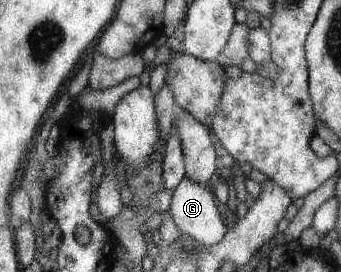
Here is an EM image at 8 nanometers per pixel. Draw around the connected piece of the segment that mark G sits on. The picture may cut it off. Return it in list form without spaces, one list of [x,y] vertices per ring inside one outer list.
[[[184,176],[175,187],[167,213],[181,234],[190,236],[195,241],[203,242],[205,246],[211,246],[223,238],[227,229],[225,225],[222,225],[217,206],[213,199],[211,184],[201,185]]]

